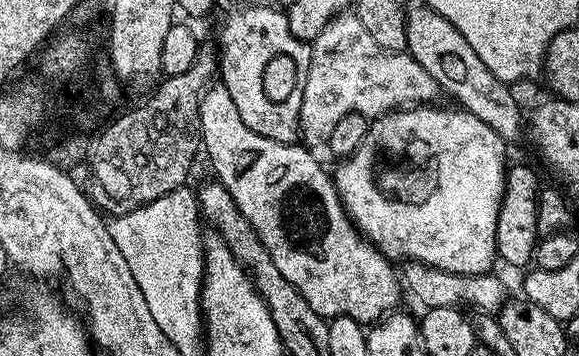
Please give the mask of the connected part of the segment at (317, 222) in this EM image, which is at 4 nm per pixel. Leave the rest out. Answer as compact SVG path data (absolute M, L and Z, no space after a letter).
M214 83L205 90L199 107L199 123L201 124L201 144L203 153L209 156L213 164L216 180L231 191L231 199L243 211L247 223L255 227L263 247L275 259L275 267L279 267L279 275L291 283L311 303L311 309L320 317L350 317L359 324L369 327L382 317L394 312L401 301L403 281L393 270L394 262L380 253L377 246L361 232L349 210L341 202L337 193L336 180L312 157L304 144L279 143L275 139L263 139L263 135L255 135L243 119L239 119L239 111L227 91L224 83Z

